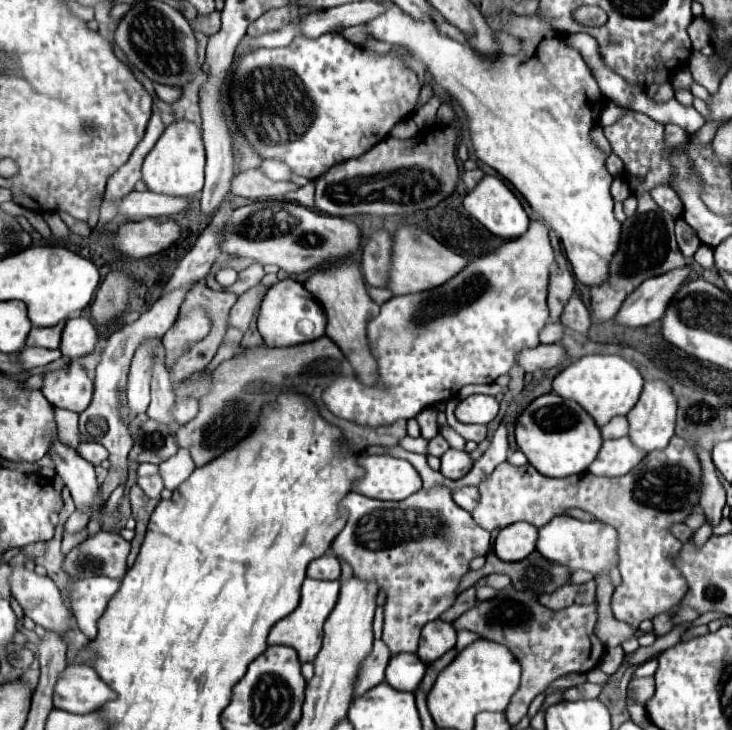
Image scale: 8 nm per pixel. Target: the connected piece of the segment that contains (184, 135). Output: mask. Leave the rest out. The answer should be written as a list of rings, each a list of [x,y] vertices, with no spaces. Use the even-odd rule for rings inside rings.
[[[176,120],[162,132],[156,146],[144,158],[142,180],[152,192],[170,196],[196,196],[204,186],[204,162],[206,156],[202,130],[190,120]]]

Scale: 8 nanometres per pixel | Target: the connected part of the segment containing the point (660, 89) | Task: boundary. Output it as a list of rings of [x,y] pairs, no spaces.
[[[668,82],[668,84],[658,84],[658,86],[652,86],[646,94],[648,94],[654,102],[668,102],[668,100],[672,100],[672,98],[674,98],[674,90],[672,90],[670,82]]]

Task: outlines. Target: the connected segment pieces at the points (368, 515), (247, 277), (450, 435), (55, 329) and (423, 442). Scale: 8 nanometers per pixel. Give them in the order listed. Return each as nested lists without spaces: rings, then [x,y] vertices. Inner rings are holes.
[[[436,486],[430,490],[422,488],[402,502],[380,502],[350,492],[342,500],[342,506],[348,508],[348,522],[344,530],[334,538],[332,552],[352,566],[356,578],[376,582],[378,590],[384,588],[386,604],[382,640],[392,650],[392,654],[416,652],[422,626],[436,620],[456,602],[458,584],[470,572],[470,562],[476,556],[486,556],[490,552],[490,532],[480,528],[474,522],[472,514],[460,508],[452,500],[450,490],[444,486]]]
[[[254,264],[254,266],[250,266],[250,268],[242,270],[242,272],[238,274],[238,280],[236,280],[232,286],[226,286],[224,290],[226,290],[226,292],[232,292],[232,294],[236,294],[236,296],[240,296],[242,292],[250,290],[252,286],[256,286],[256,284],[262,280],[262,276],[264,276],[262,264]]]
[[[444,426],[444,428],[440,428],[440,434],[448,440],[448,444],[452,446],[452,448],[456,448],[456,450],[464,450],[464,438],[458,434],[458,432],[454,432],[450,426]]]
[[[64,322],[52,326],[52,328],[32,328],[26,340],[26,346],[40,346],[40,348],[58,348],[60,336],[62,336]]]
[[[406,436],[406,438],[400,442],[400,446],[404,446],[404,448],[410,450],[410,452],[428,456],[428,440],[422,438],[422,436],[420,436],[420,438],[410,438],[410,436]]]

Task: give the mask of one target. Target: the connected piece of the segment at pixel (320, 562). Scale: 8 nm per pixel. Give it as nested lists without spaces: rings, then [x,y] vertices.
[[[334,554],[320,556],[310,562],[308,566],[308,578],[314,580],[338,580],[340,578],[340,562]]]

